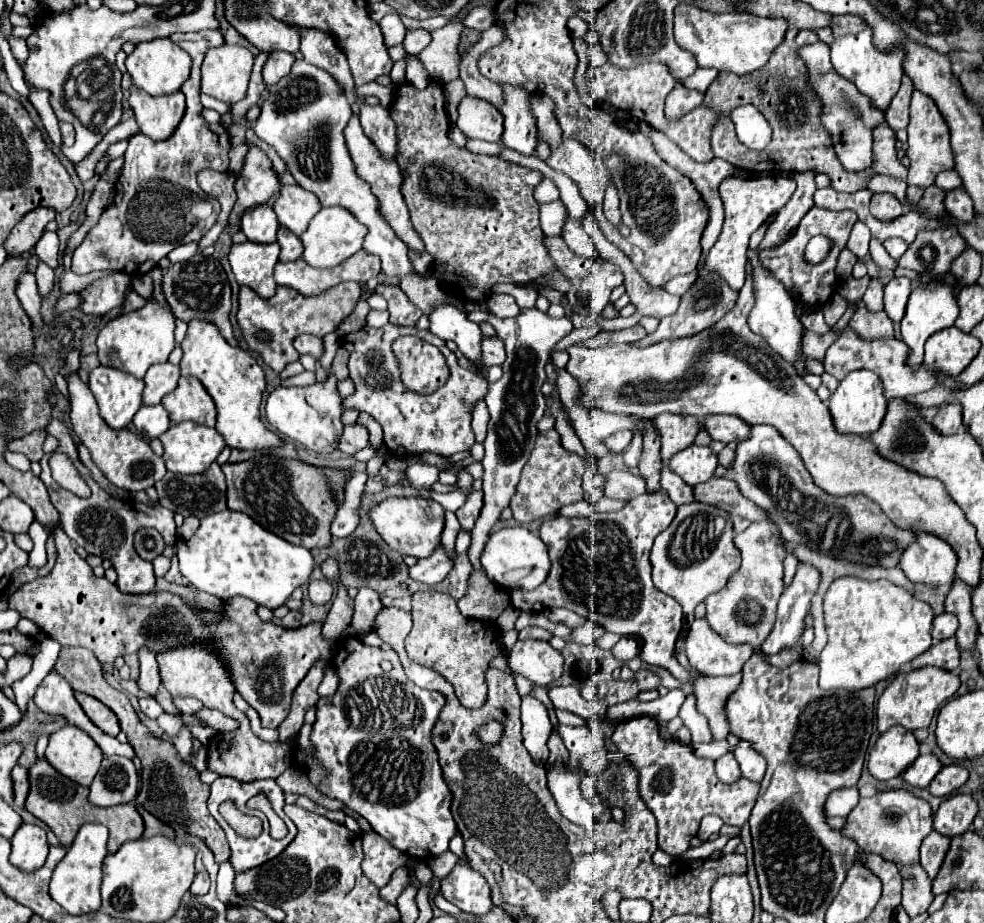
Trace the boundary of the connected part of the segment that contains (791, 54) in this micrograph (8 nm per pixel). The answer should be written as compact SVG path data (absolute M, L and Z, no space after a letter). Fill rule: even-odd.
M784 42L772 52L768 64L762 70L756 70L746 76L738 76L732 72L720 72L718 78L706 90L704 102L710 108L722 110L722 112L728 112L740 104L754 104L772 126L772 140L766 146L766 150L760 154L746 148L744 144L740 144L740 140L734 132L734 124L728 118L724 118L712 130L714 156L734 164L736 168L752 172L752 170L760 168L760 162L772 160L780 170L788 170L788 172L816 170L816 172L826 174L830 178L832 188L836 188L840 192L862 190L864 180L870 180L874 174L896 176L896 178L906 178L906 174L908 174L908 170L896 158L896 134L886 122L873 130L873 162L870 168L862 170L862 172L846 172L844 170L840 160L834 156L834 146L832 146L830 134L826 134L826 128L822 128L822 122L820 122L822 100L808 84L806 64L798 56L798 52L790 50Z

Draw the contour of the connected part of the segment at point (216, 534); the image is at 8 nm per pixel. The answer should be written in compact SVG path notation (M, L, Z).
M222 510L202 518L196 534L188 542L178 544L176 556L180 560L180 572L198 590L220 600L246 596L272 610L282 606L298 586L308 582L314 570L310 550L274 536L250 516L232 510Z

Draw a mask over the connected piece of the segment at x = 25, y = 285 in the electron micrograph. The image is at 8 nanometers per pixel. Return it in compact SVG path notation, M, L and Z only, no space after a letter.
M24 272L24 276L18 278L16 284L16 296L22 304L22 308L26 310L26 314L32 318L32 322L40 328L44 322L40 318L40 294L36 288L36 280L34 280L34 272Z

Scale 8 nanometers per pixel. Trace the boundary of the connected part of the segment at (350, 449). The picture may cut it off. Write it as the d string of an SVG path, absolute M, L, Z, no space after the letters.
M352 424L352 426L344 428L344 432L340 436L340 442L338 442L340 452L354 456L358 450L362 450L366 446L368 446L368 430L364 426Z

